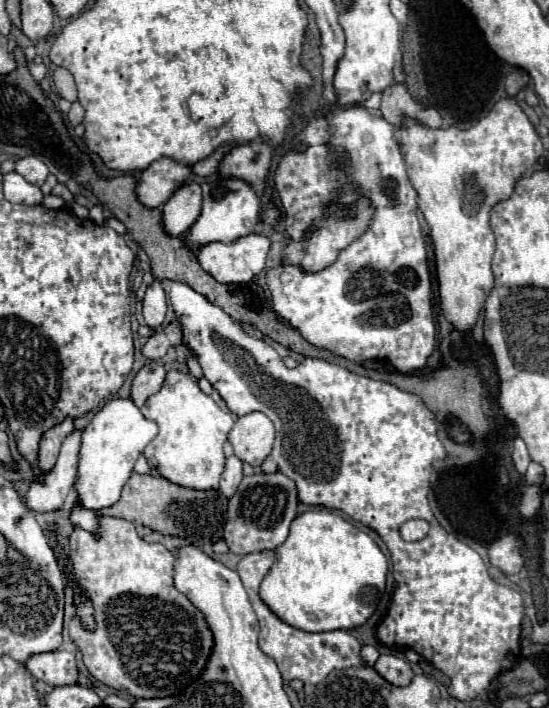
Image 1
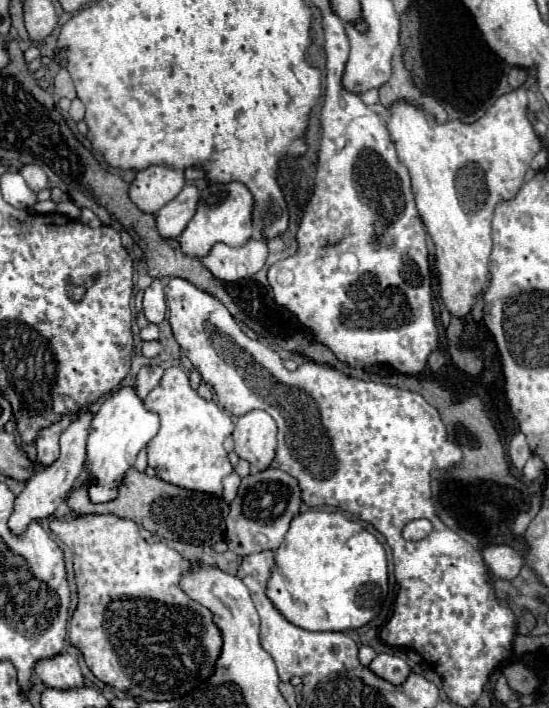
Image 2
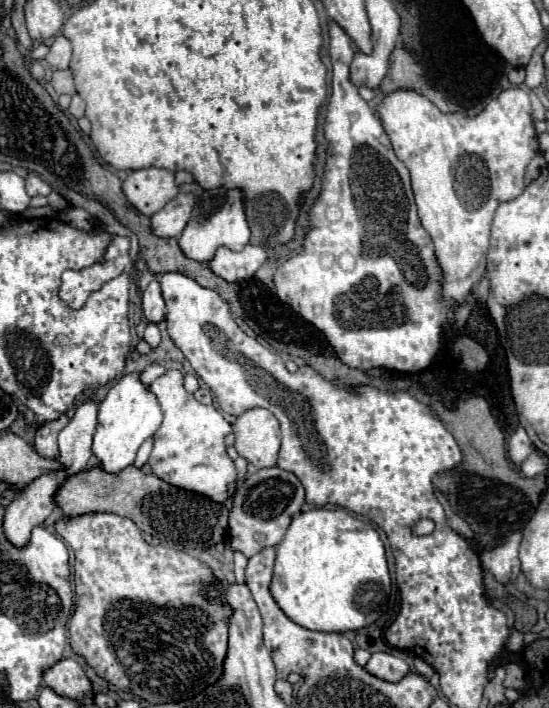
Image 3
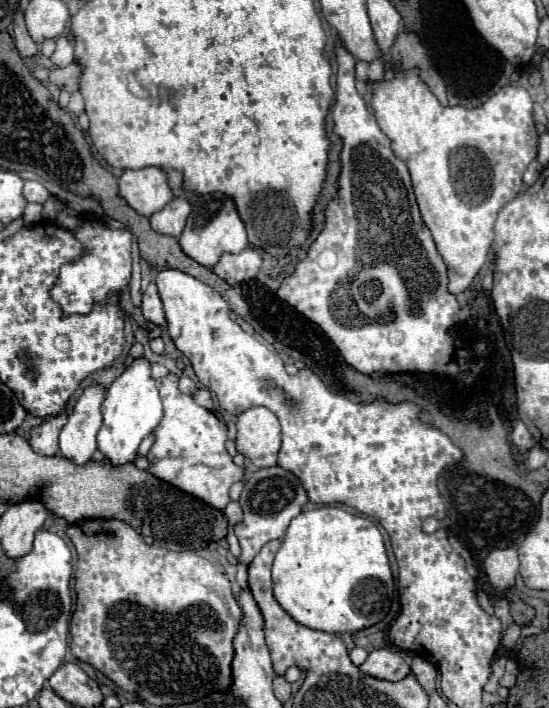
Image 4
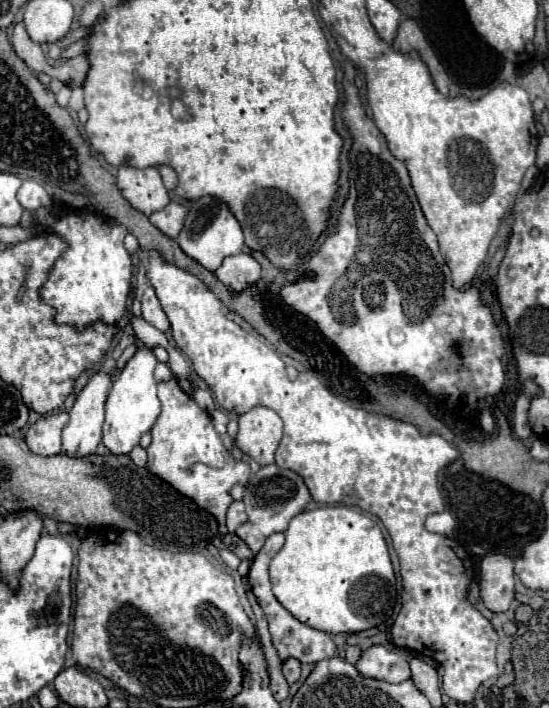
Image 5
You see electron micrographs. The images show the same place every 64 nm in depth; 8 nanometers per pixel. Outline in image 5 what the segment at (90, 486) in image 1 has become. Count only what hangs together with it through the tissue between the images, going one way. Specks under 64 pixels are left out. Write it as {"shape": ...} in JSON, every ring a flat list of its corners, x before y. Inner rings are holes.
{"shape":[[140,348,124,370,116,376,108,400,106,400,106,422,102,426,102,444,116,456,128,456,134,446,138,446,142,434,150,432,156,418,160,416,160,400,156,396,154,380,156,356,150,348]]}

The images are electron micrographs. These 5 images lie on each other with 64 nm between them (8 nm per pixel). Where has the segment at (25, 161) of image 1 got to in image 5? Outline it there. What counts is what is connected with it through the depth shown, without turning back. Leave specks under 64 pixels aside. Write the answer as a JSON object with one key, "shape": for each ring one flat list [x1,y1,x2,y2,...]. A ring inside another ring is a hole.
{"shape":[[24,180,22,182,22,188,18,190,18,200,28,210,38,210,40,206,48,206,50,204,48,192,36,180]]}

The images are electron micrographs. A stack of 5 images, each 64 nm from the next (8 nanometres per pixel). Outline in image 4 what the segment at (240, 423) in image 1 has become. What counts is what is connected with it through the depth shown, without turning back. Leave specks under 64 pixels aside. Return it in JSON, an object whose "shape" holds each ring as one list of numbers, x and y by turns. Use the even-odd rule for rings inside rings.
{"shape":[[250,408,242,412,236,420,238,436,236,436,236,450,250,458,256,468,266,468,266,466,276,466,278,462,278,450,280,450,280,422,276,414,272,414,268,408]]}

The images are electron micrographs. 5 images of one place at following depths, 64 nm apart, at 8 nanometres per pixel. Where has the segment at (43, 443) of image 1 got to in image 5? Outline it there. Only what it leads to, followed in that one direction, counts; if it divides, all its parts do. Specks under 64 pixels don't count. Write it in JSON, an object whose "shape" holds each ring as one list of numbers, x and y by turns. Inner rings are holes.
{"shape":[[64,410,42,416,26,432,28,448,34,454,40,454,40,456,56,456,56,454,60,454,62,452,60,434,62,434,62,428,66,424,68,424,68,412,64,412]]}

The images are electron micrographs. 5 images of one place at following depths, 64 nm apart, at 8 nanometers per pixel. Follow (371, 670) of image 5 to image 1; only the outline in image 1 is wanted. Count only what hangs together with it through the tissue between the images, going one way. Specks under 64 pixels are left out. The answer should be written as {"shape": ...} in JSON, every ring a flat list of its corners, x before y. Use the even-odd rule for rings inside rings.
{"shape":[[382,654,374,664,374,670,394,686,408,686,408,682,412,682,414,678,410,664,392,654]]}

